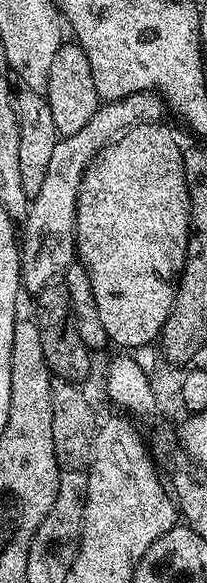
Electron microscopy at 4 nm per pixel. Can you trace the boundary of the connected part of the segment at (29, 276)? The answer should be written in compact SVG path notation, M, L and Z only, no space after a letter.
M141 90L111 102L102 102L92 120L88 120L88 124L84 124L80 132L72 132L72 136L67 138L59 137L48 163L48 176L44 176L40 192L29 203L24 215L26 224L20 228L22 290L25 293L37 296L76 260L76 204L84 172L90 167L94 157L108 148L108 144L116 144L120 136L132 132L132 128L140 124L162 122L165 114L168 114L165 101L157 93Z

